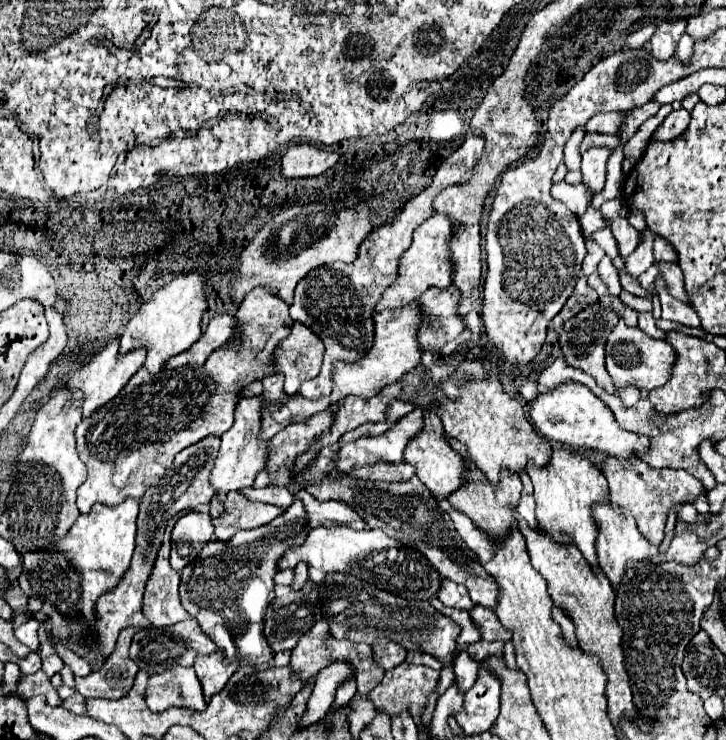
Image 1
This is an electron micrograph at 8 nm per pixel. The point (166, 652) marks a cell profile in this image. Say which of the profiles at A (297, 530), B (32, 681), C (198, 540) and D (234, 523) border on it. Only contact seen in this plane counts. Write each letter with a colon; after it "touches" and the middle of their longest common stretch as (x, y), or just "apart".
A: touches (205, 632)
B: apart
C: apart
D: apart

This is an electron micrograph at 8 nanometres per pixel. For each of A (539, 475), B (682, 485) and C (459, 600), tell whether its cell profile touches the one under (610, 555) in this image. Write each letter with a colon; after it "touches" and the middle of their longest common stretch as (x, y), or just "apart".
A: touches (598, 532)
B: touches (634, 521)
C: apart

